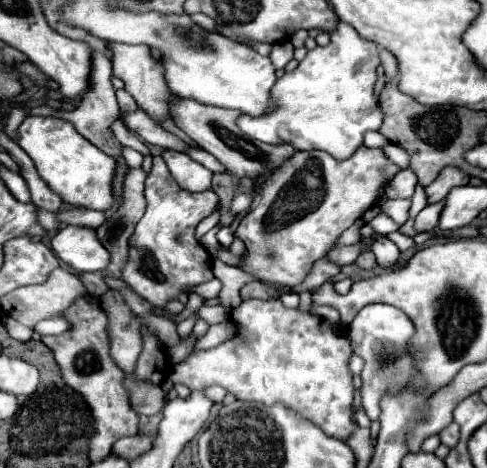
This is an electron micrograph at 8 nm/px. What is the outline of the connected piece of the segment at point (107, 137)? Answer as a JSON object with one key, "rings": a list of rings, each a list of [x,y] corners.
{"rings":[[[92,50],[92,56],[90,56],[90,88],[82,94],[80,106],[74,108],[74,110],[70,110],[70,112],[62,112],[62,110],[55,110],[43,105],[31,108],[27,115],[56,115],[60,116],[60,118],[66,118],[94,146],[102,148],[110,156],[120,156],[122,154],[122,144],[120,142],[114,142],[114,134],[110,134],[110,122],[120,116],[120,108],[118,108],[118,102],[116,102],[116,90],[114,90],[110,78],[112,78],[112,62],[110,62],[110,58],[104,56],[98,50]]]}

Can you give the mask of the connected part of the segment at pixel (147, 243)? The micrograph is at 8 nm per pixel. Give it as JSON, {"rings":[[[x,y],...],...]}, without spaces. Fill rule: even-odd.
{"rings":[[[154,156],[152,170],[146,178],[148,208],[130,238],[128,260],[122,268],[122,280],[144,300],[152,304],[166,304],[178,298],[188,286],[208,282],[212,274],[212,256],[194,238],[198,222],[218,208],[218,196],[212,190],[188,192],[176,184],[168,174],[162,156]]]}

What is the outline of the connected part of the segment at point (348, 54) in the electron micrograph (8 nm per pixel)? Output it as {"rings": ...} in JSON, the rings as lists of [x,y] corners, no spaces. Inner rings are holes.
{"rings":[[[338,22],[336,30],[330,32],[328,46],[310,50],[294,72],[286,72],[274,84],[276,110],[260,118],[242,114],[238,126],[250,138],[266,144],[288,142],[296,150],[324,150],[344,160],[362,146],[368,130],[380,130],[384,122],[384,112],[374,96],[378,64],[378,46],[360,38],[350,24]]]}

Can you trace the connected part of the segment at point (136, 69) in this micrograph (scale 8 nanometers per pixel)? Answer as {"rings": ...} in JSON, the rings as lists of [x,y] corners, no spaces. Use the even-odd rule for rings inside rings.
{"rings":[[[110,44],[108,46],[112,60],[114,60],[114,76],[120,78],[126,84],[126,92],[130,92],[134,96],[134,100],[138,102],[138,106],[148,112],[150,116],[154,116],[156,120],[160,120],[162,116],[170,116],[166,110],[166,104],[170,104],[170,90],[166,90],[166,80],[164,80],[164,68],[160,60],[154,60],[150,54],[150,48],[146,44]]]}

